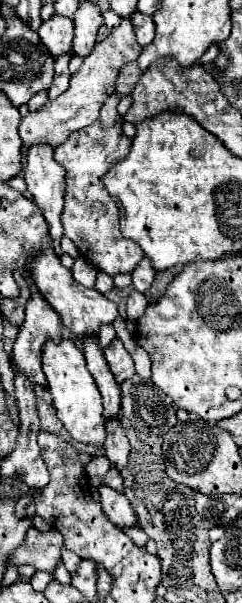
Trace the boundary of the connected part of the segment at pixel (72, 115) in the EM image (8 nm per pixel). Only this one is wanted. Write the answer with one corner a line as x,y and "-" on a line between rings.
123,18
119,28
111,30
111,34
103,42
95,44
93,52
83,60
79,72
71,74
71,84
67,90
59,98
47,100
37,112
31,112
21,120
19,136
23,140
23,154
27,154
27,150
37,144
49,144
57,148
69,138
71,132
81,130
83,126
89,126
91,122
95,122
99,118
99,110
103,102
115,92
115,78
119,68
135,60
141,54
141,50
143,48
135,40
131,20

